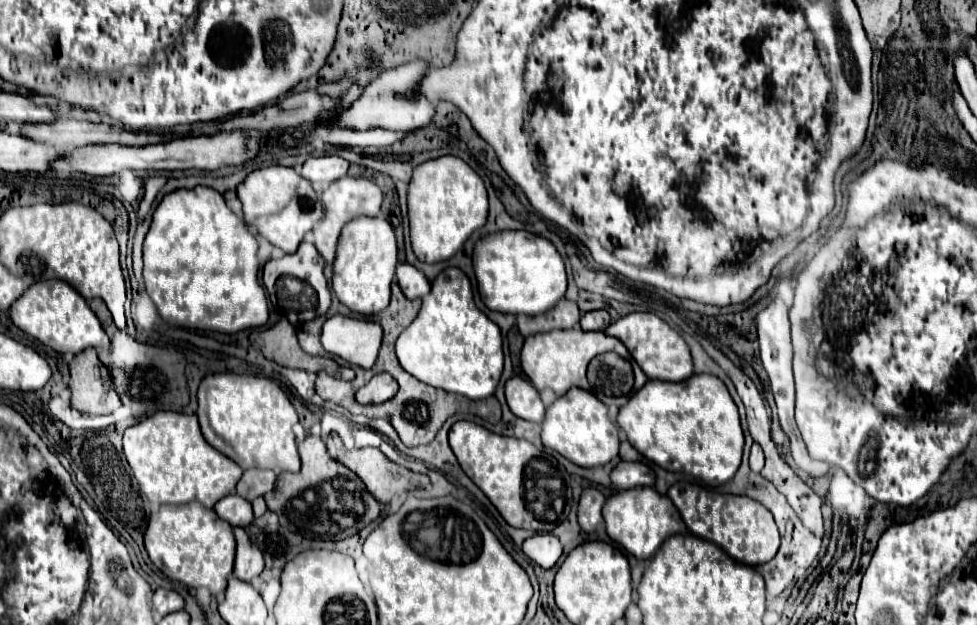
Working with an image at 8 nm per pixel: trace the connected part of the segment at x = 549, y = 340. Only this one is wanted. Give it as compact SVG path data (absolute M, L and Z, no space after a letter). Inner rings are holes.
M553 330L553 332L545 332L545 334L533 334L533 336L527 336L525 338L525 344L523 344L521 350L521 366L523 366L523 372L527 374L527 378L533 382L533 386L537 390L545 390L545 388L551 388L557 396L564 396L569 390L573 388L581 388L581 390L589 390L589 394L595 394L591 392L591 386L587 382L587 364L597 356L597 354L603 354L603 352L617 352L621 358L629 360L633 364L633 372L635 372L635 386L641 388L645 382L647 382L647 376L645 372L637 366L637 362L631 358L631 354L627 352L625 344L621 344L617 338L613 336L607 336L605 332L585 332L585 330Z

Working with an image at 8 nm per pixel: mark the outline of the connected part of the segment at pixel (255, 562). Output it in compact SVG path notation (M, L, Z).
M235 528L235 540L237 540L237 556L235 556L235 570L233 574L245 582L259 576L263 572L263 554L261 550L249 540L247 532L243 528Z

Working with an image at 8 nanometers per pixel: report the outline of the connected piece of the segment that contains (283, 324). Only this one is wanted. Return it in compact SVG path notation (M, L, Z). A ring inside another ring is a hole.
M285 318L261 332L261 352L265 354L265 358L285 368L303 368L307 372L331 372L337 368L337 362L333 362L331 358L305 354L297 344L295 328Z

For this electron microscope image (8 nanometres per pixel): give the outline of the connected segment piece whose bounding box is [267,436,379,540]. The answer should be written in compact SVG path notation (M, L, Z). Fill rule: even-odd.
M307 436L299 442L301 470L297 474L281 472L275 486L275 496L267 502L269 510L279 516L281 526L311 540L343 540L357 534L363 526L379 516L379 504L363 490L363 482L347 474L347 470L327 454L319 436ZM349 492L349 504L345 494Z

